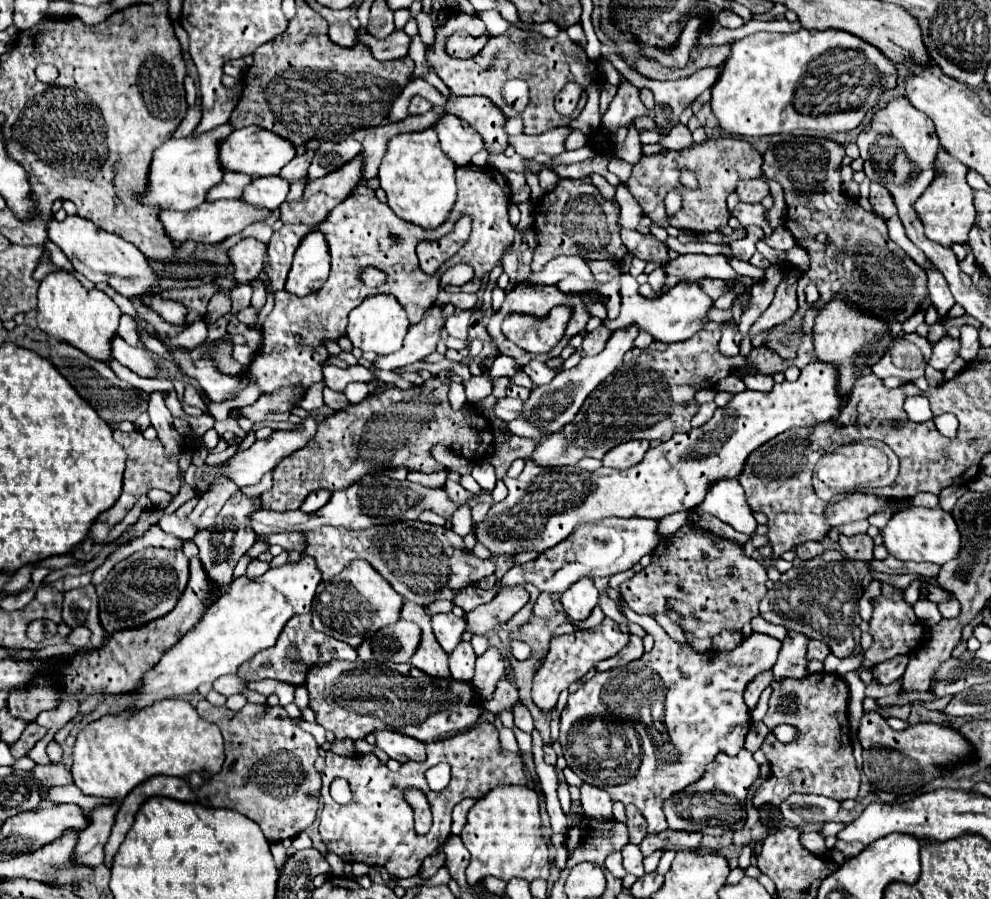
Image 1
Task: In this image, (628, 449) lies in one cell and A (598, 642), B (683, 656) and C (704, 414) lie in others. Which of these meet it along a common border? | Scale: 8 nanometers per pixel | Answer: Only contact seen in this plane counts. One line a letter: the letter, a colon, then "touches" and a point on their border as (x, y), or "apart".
A: apart
B: apart
C: apart

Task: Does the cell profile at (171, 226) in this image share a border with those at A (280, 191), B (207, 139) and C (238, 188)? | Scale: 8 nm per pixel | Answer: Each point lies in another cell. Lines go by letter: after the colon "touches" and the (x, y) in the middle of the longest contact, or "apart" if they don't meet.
A: touches (255, 204)
B: touches (185, 210)
C: touches (224, 199)

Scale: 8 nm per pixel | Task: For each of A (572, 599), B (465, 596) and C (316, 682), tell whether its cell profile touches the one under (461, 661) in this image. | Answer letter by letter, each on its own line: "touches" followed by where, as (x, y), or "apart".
A: apart
B: apart
C: touches (458, 681)

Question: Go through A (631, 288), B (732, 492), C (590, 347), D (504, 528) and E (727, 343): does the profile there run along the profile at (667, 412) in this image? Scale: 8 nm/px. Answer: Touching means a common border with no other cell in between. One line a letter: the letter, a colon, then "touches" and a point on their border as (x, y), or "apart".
A: touches (678, 340)
B: apart
C: apart
D: touches (551, 466)
E: touches (719, 349)

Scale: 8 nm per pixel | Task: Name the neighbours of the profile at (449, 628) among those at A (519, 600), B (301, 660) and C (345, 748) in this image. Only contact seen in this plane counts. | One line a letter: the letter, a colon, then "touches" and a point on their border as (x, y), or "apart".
A: touches (466, 625)
B: apart
C: apart

